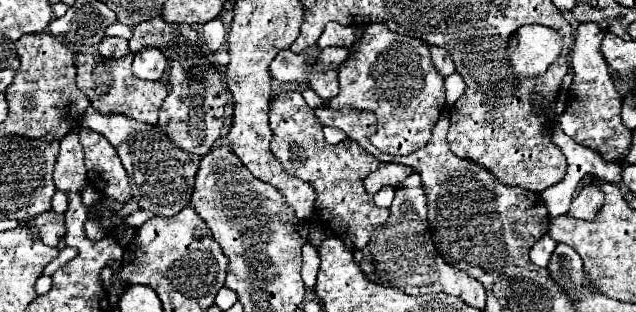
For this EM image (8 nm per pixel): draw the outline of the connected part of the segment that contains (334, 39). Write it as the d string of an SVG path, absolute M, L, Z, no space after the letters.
M329 23L327 27L325 27L325 31L323 31L323 35L319 37L319 47L321 49L325 49L325 47L329 47L329 45L337 45L337 47L341 47L341 45L353 45L353 39L355 39L355 33L353 33L353 29L351 27L347 27L347 25L337 25L337 23Z

